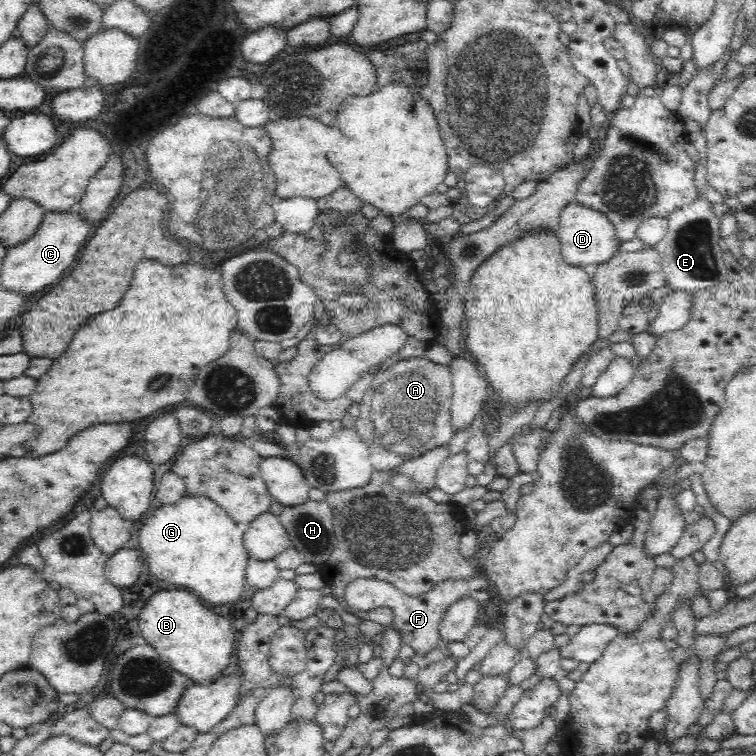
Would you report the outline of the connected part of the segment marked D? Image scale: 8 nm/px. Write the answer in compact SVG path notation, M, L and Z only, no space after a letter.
M572 201L561 211L559 230L561 253L569 265L584 267L588 263L603 263L612 258L621 244L613 223L602 213L578 201Z

